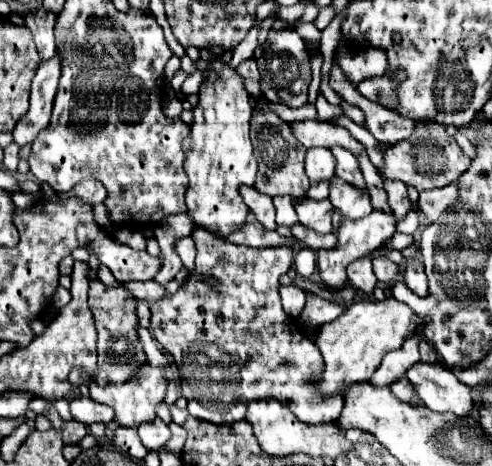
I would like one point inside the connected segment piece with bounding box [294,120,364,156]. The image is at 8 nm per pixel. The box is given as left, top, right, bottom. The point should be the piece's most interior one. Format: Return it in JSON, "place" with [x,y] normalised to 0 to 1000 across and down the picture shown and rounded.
{"place":[632,285]}

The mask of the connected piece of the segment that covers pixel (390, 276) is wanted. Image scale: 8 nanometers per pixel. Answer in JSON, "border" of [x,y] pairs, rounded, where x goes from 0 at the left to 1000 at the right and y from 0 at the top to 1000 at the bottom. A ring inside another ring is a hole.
{"border":[[[772,549],[756,554],[760,562],[760,588],[776,609],[801,609],[809,601],[809,567],[801,567],[793,554]]]}

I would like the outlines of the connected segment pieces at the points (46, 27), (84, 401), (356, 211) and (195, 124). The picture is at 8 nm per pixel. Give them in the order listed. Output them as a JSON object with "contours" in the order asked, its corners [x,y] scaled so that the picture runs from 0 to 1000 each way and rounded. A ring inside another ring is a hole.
{"contours":[[[[65,21],[53,43],[61,47],[57,56],[65,60],[69,86],[73,86],[73,107],[85,120],[85,129],[102,129],[114,116],[110,103],[110,47],[114,47],[114,30],[93,26],[93,21]]],[[[150,854],[142,863],[142,888],[150,901],[167,906],[167,910],[191,910],[191,906],[228,906],[232,901],[232,880],[224,871],[211,871],[211,867],[199,867],[183,854]]],[[[695,382],[671,386],[671,433],[679,446],[691,451],[695,464],[740,464],[756,455],[752,421],[736,403],[720,403],[715,395],[703,395]]],[[[435,129],[427,133],[427,150],[443,167],[435,176],[423,167],[411,172],[402,223],[390,236],[394,258],[386,266],[386,292],[378,300],[374,365],[386,386],[378,408],[378,442],[398,485],[415,494],[447,494],[447,502],[467,502],[476,489],[496,481],[508,455],[500,438],[492,438],[492,421],[484,421],[484,399],[512,399],[524,369],[524,343],[512,330],[508,305],[512,210],[496,189],[496,167],[476,146]]]]}

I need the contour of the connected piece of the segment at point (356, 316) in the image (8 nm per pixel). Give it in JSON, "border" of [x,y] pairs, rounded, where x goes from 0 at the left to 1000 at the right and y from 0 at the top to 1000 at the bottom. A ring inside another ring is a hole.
{"border":[[[785,618],[780,631],[780,644],[720,648],[691,682],[650,700],[642,742],[650,747],[663,785],[654,798],[654,815],[646,820],[646,837],[663,845],[691,845],[695,833],[707,833],[720,820],[752,815],[785,755],[813,751],[829,725],[862,708],[862,700],[870,695],[866,678],[854,678],[837,670],[833,657],[821,657],[821,648],[801,644],[797,618]]]}

